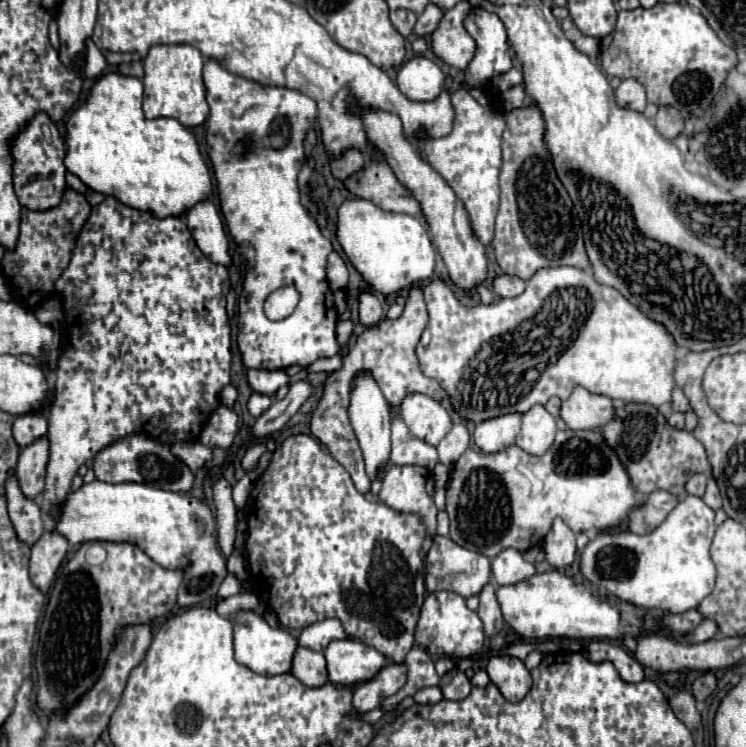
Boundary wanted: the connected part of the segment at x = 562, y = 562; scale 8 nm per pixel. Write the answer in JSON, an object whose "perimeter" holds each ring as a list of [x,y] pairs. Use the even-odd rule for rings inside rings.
{"perimeter":[[[557,519],[551,531],[545,535],[543,551],[545,551],[545,561],[555,569],[563,569],[573,563],[577,553],[575,533],[563,523],[563,519]]]}

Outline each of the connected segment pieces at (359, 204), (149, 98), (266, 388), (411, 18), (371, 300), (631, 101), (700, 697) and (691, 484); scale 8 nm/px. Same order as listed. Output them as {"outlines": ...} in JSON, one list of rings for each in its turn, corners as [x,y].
{"outlines":[[[[349,199],[339,207],[337,239],[363,279],[375,291],[385,295],[399,293],[401,289],[417,285],[433,275],[435,249],[429,241],[427,229],[411,215],[383,211],[367,199]]],[[[155,45],[143,59],[143,113],[147,119],[173,117],[185,127],[201,125],[209,115],[209,105],[205,101],[205,85],[201,77],[203,55],[191,45]]],[[[251,369],[247,371],[247,379],[249,385],[255,393],[263,393],[273,397],[277,393],[277,389],[281,389],[283,385],[291,385],[298,380],[306,380],[308,371],[302,370],[298,374],[291,376],[287,371],[259,371],[259,369]]],[[[397,9],[391,13],[391,23],[395,25],[395,29],[403,35],[403,37],[409,37],[413,33],[413,27],[415,27],[415,13],[411,13],[409,9]]],[[[363,291],[359,293],[359,321],[367,327],[373,327],[381,321],[381,315],[383,315],[383,309],[381,309],[381,301],[369,293],[369,291]]],[[[625,79],[617,91],[615,91],[615,101],[619,107],[625,107],[625,109],[633,109],[633,111],[643,111],[645,105],[647,105],[647,99],[645,99],[645,89],[639,81],[635,79]]],[[[703,673],[703,675],[699,675],[699,677],[693,681],[693,685],[691,685],[693,697],[695,697],[697,701],[705,701],[705,699],[713,693],[715,685],[717,685],[717,681],[715,681],[715,675],[713,675],[713,673]]],[[[697,473],[697,475],[691,475],[691,477],[689,477],[689,481],[685,483],[685,491],[687,491],[689,495],[703,497],[705,485],[707,485],[707,475],[705,475],[705,473]]]]}

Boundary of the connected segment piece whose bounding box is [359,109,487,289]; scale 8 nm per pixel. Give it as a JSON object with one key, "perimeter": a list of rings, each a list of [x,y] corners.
{"perimeter":[[[363,109],[359,113],[363,115],[369,141],[379,149],[379,155],[389,163],[397,179],[403,185],[407,185],[413,191],[413,197],[421,203],[425,221],[429,223],[429,229],[435,239],[435,245],[439,247],[439,253],[443,255],[451,281],[461,289],[471,289],[481,281],[485,281],[487,277],[485,247],[473,235],[463,203],[455,197],[453,189],[443,181],[443,177],[435,169],[431,169],[431,165],[419,155],[415,145],[405,137],[401,119],[397,115],[391,115],[385,111],[373,111],[373,109]]]}

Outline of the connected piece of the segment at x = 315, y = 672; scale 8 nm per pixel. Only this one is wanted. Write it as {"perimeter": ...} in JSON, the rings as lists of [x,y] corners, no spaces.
{"perimeter":[[[299,647],[293,659],[293,675],[307,687],[319,687],[327,683],[327,661],[323,653]]]}

